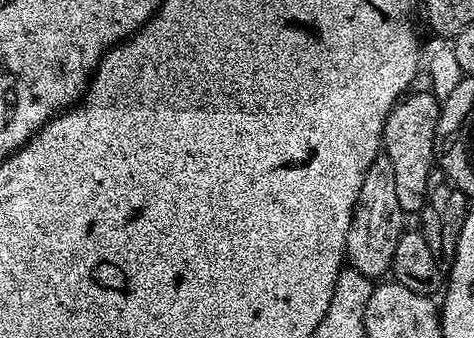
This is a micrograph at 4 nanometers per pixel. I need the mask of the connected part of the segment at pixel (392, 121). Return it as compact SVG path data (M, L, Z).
M430 89L415 90L399 99L395 107L389 112L389 116L383 125L383 145L382 153L389 156L393 163L393 176L397 183L397 201L401 203L401 208L405 212L422 211L423 201L427 198L427 185L429 176L433 173L435 160L435 133L439 123L439 108L441 102L436 98Z

